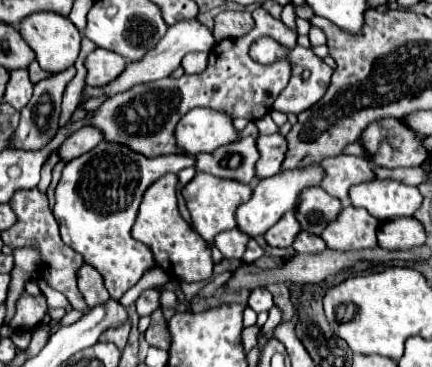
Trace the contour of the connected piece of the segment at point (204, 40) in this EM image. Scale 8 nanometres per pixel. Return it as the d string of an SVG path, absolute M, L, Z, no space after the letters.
M198 19L194 21L180 21L178 25L172 25L166 35L158 41L158 45L154 49L150 49L150 53L146 53L146 57L142 57L142 61L134 61L134 63L128 63L126 69L122 71L120 77L116 77L114 81L110 81L108 85L102 85L102 87L86 87L84 89L84 95L88 99L94 99L94 97L114 97L122 91L128 91L132 89L134 85L140 85L140 83L150 83L150 81L158 81L162 77L168 77L176 67L180 67L180 61L186 53L190 51L210 51L214 47L214 37L212 33L208 31L206 25L202 25Z

